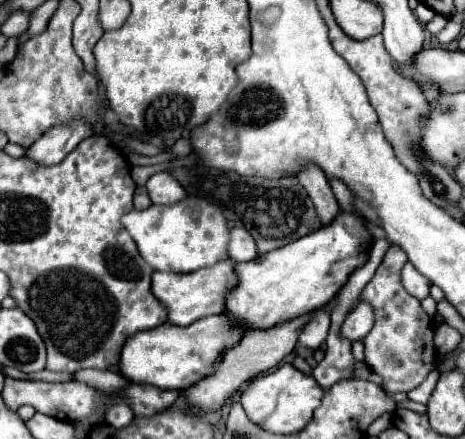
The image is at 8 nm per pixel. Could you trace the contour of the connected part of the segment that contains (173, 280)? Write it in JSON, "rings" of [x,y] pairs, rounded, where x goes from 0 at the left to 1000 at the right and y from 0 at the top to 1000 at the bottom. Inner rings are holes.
{"rings":[[[477,590],[456,608],[426,613],[417,622],[331,622],[327,667],[357,695],[361,731],[374,740],[409,740],[434,722],[469,718],[486,708],[486,677],[508,654],[512,631],[503,626],[503,595]]]}

